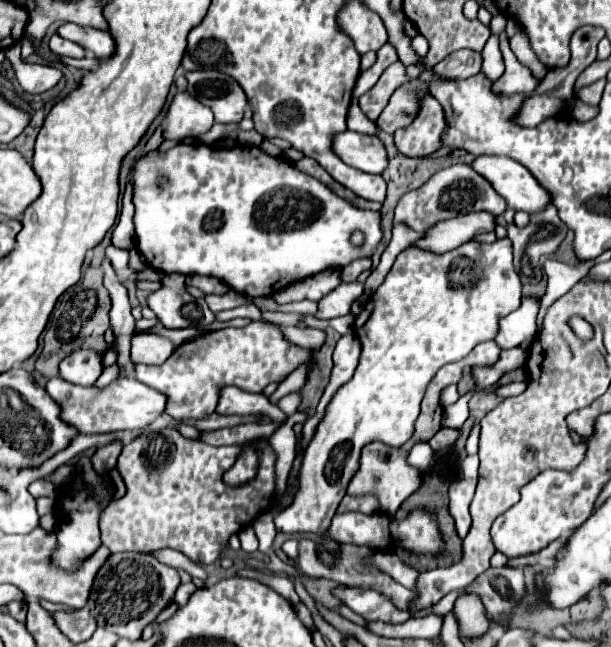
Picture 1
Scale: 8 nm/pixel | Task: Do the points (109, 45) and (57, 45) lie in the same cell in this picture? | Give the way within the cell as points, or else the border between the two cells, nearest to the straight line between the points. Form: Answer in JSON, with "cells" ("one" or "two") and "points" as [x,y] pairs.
{"cells":"two","points":[[57,34],[59,34],[61,38],[66,38],[71,42],[75,42],[75,44],[80,44],[81,48],[84,48],[85,50]]}

